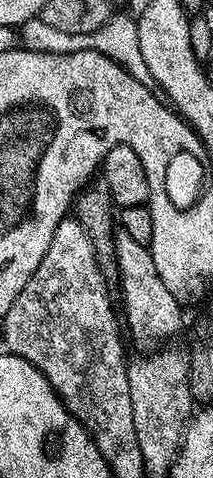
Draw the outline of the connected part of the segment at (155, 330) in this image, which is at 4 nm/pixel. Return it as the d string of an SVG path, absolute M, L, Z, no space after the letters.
M118 232L114 236L114 255L118 265L116 282L117 285L122 285L122 310L126 313L125 329L127 326L131 336L138 338L139 344L143 346L141 348L143 351L153 352L165 343L162 342L165 338L170 338L173 334L181 332L183 307L172 296L172 292L168 292L168 288L164 288L164 280L160 280L160 272L156 272L156 264L152 264L149 246L136 244L136 240L132 240L132 236Z

